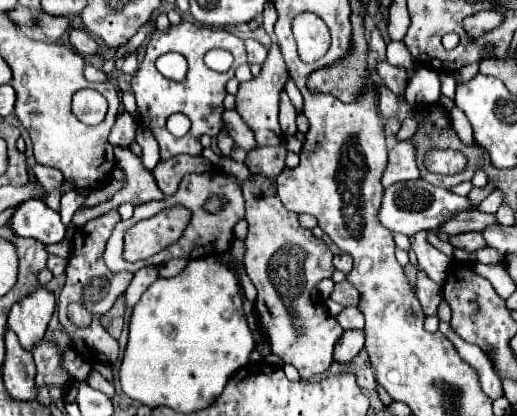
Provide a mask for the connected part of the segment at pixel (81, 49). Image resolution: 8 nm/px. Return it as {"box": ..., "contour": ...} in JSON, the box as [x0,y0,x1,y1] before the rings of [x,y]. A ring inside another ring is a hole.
{"box":[70,27,102,55],"contour":[[[72,27],[70,29],[70,45],[80,53],[80,55],[100,55],[102,47],[94,41],[94,37],[86,29]]]}

